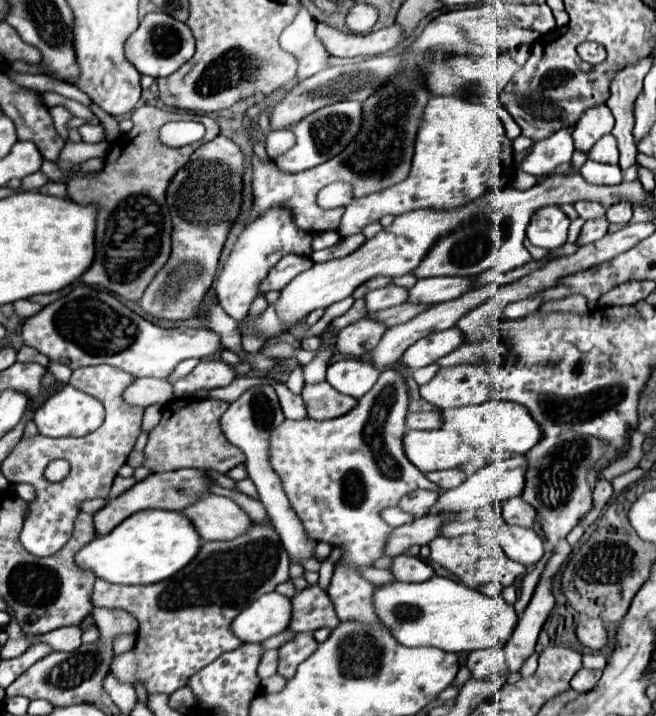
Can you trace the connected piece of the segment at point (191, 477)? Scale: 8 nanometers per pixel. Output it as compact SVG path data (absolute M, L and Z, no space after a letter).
M184 468L184 470L172 470L172 472L156 472L148 478L136 482L130 490L122 492L114 500L106 500L106 506L94 514L94 526L98 534L110 532L114 526L118 526L124 518L132 516L134 512L148 510L148 508L162 508L162 510L182 510L196 502L204 492L208 492L208 478L202 470Z

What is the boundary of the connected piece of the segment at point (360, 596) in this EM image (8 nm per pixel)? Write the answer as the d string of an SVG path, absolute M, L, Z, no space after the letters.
M336 568L328 586L328 596L334 602L334 610L340 622L366 622L378 626L378 618L372 610L374 584L366 582L352 568Z

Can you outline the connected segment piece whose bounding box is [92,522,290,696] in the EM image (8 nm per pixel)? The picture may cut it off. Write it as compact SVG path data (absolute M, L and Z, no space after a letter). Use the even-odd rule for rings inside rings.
M256 524L246 530L246 534L230 540L230 542L204 542L202 550L198 552L198 558L186 566L186 570L180 570L174 574L174 578L168 578L166 582L156 582L150 586L118 586L108 584L104 580L96 580L92 590L92 604L94 606L110 606L110 608L124 608L140 622L138 630L138 642L132 650L118 654L112 662L112 674L122 684L138 686L142 684L148 694L166 694L170 696L174 690L182 688L192 674L214 662L222 652L238 648L242 642L234 638L230 632L230 622L252 604L256 598L260 598L266 592L272 592L280 582L288 580L288 564L290 556L286 548L282 546L276 530L272 524ZM160 604L212 604L212 606L178 606L178 608L166 608Z

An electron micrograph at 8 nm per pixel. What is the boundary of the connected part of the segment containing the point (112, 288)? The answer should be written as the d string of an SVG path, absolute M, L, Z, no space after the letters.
M146 104L146 106L140 106L140 108L136 108L132 112L134 128L128 134L122 134L122 136L118 136L112 142L102 172L98 176L92 176L92 178L74 178L74 180L68 182L68 194L70 194L70 198L74 202L78 202L78 204L96 204L98 206L96 238L94 238L96 256L94 256L94 262L92 262L90 270L86 270L86 274L82 274L82 282L84 284L88 284L88 286L104 286L108 292L112 292L112 294L116 294L116 296L120 296L124 300L138 302L142 298L146 286L154 278L154 274L162 268L160 264L164 264L164 262L158 260L158 258L164 256L164 234L162 232L170 224L164 192L166 192L166 186L170 184L172 176L176 174L176 170L180 170L188 162L190 154L198 146L198 142L196 142L196 144L188 144L188 146L182 146L182 148L168 148L168 146L164 146L160 142L158 132L160 132L162 124L174 122L174 120L200 120L206 126L206 134L200 140L200 144L216 138L218 132L220 132L218 124L206 114L164 112L164 110L156 108L156 106L148 106Z

